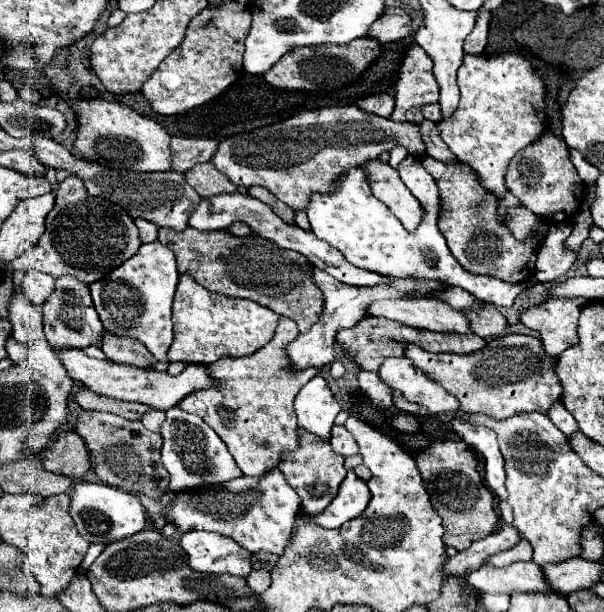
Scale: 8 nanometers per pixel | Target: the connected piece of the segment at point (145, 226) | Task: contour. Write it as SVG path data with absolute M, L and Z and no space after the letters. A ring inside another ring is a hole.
M136 218L134 224L140 230L140 240L142 242L154 242L158 238L158 226L156 224L152 224L148 220L142 220L142 218Z

